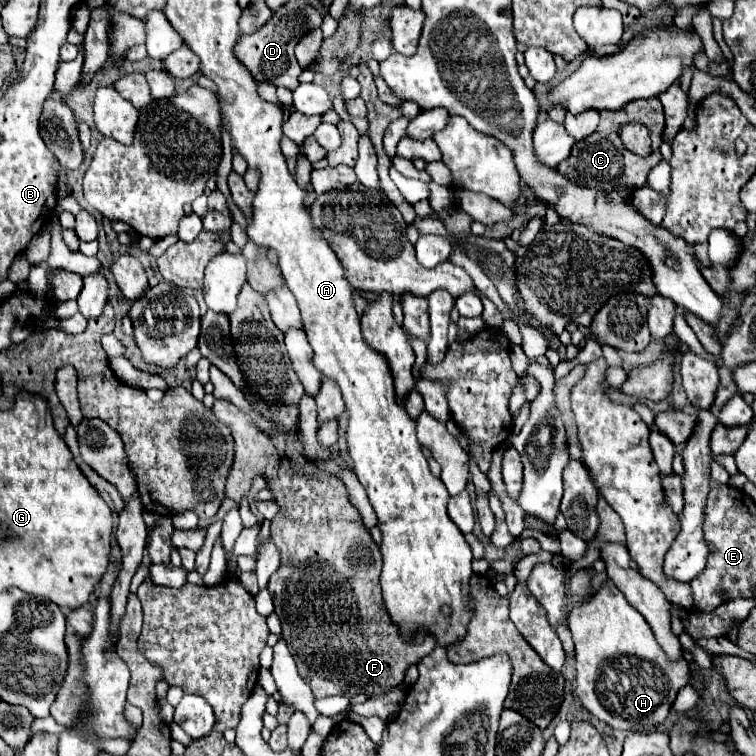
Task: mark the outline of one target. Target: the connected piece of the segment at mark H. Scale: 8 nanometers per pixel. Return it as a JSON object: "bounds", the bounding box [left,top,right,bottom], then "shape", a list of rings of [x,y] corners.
{"bounds":[568,580,688,732],"shape":[[[606,580],[592,594],[592,598],[572,608],[568,616],[568,626],[576,646],[576,694],[582,706],[596,718],[618,730],[638,732],[662,724],[672,708],[678,690],[688,684],[688,662],[684,658],[670,660],[664,654],[644,616],[624,598],[624,594],[620,594],[620,590],[616,590],[612,580]]]}

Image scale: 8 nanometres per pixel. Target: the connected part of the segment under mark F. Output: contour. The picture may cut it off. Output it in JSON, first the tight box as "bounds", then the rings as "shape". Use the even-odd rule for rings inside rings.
{"bounds":[198,310,436,698],"shape":[[[212,310],[206,312],[206,316],[202,318],[198,348],[204,358],[212,360],[212,364],[220,368],[226,376],[230,376],[234,386],[244,392],[244,398],[250,404],[252,412],[280,426],[274,434],[268,434],[260,430],[258,426],[254,426],[250,416],[238,410],[230,402],[218,402],[212,408],[216,418],[230,426],[232,438],[236,442],[236,458],[234,458],[230,476],[226,480],[226,496],[240,504],[244,497],[250,497],[252,480],[256,476],[262,476],[266,480],[266,486],[270,488],[270,492],[280,502],[286,514],[286,516],[274,518],[272,522],[272,542],[282,554],[282,564],[270,576],[268,590],[274,598],[276,614],[282,622],[282,638],[286,640],[290,654],[296,660],[300,676],[304,678],[304,682],[308,682],[316,698],[338,696],[338,694],[384,694],[400,686],[404,682],[402,672],[406,674],[406,670],[412,664],[416,664],[420,658],[430,654],[436,642],[426,640],[414,646],[414,644],[404,644],[402,638],[398,636],[398,626],[390,620],[382,602],[382,594],[380,594],[380,582],[378,582],[378,574],[382,570],[380,550],[370,538],[368,528],[362,524],[360,512],[350,504],[344,482],[336,478],[334,474],[318,468],[312,460],[306,458],[304,446],[296,438],[300,408],[298,406],[268,406],[266,402],[260,402],[256,394],[248,394],[248,384],[244,382],[244,376],[240,374],[240,366],[232,350],[230,322],[226,314],[216,314]]]}

